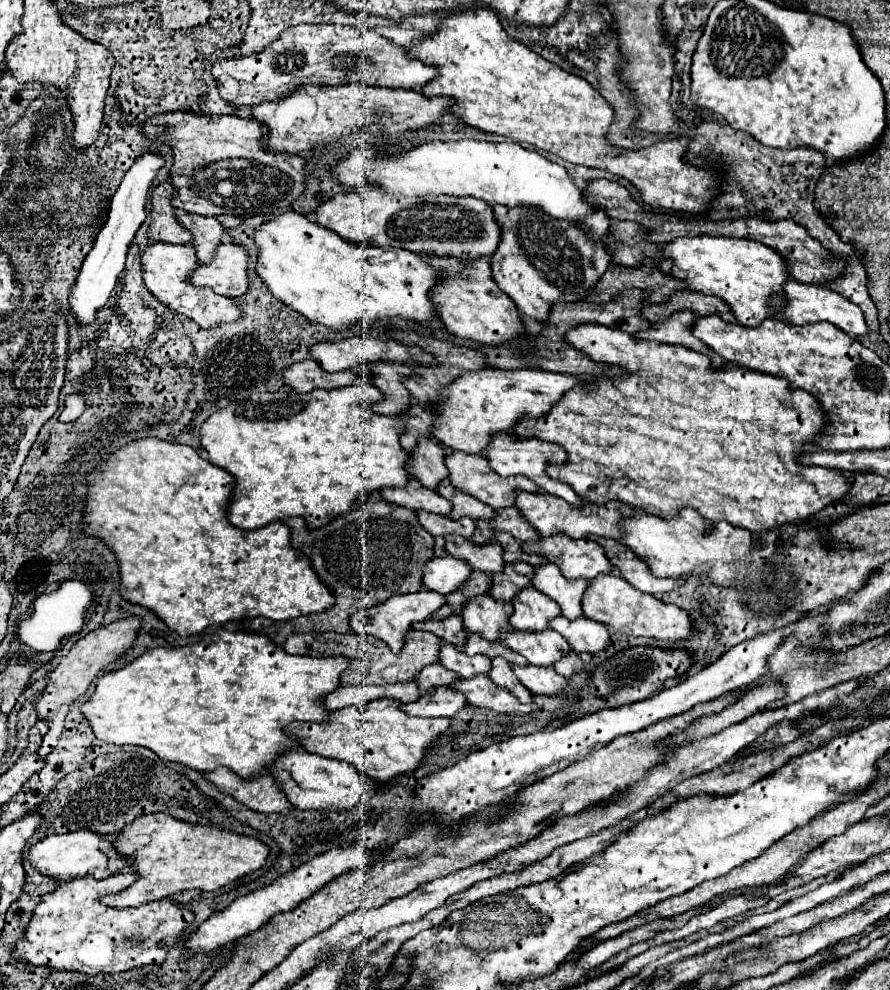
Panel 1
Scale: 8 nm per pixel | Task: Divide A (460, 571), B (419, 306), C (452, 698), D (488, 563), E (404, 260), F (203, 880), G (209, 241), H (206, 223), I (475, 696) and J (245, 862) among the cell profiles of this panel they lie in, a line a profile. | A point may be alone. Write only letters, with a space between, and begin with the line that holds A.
A
B E
C
D
F J
G H
I

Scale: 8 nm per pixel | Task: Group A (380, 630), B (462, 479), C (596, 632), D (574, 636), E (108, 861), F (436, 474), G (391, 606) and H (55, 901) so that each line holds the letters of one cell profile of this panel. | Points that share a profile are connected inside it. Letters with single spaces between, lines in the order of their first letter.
A G
B
C D
E
F
H

